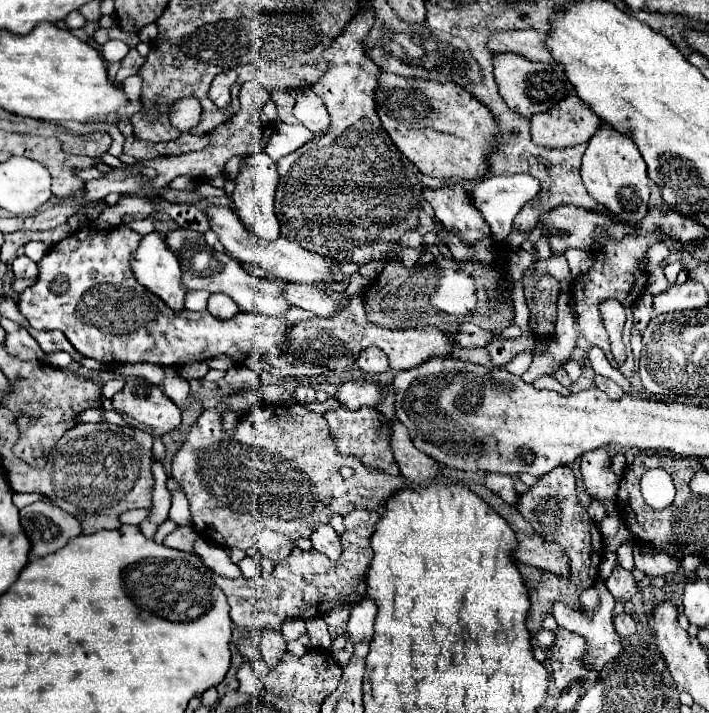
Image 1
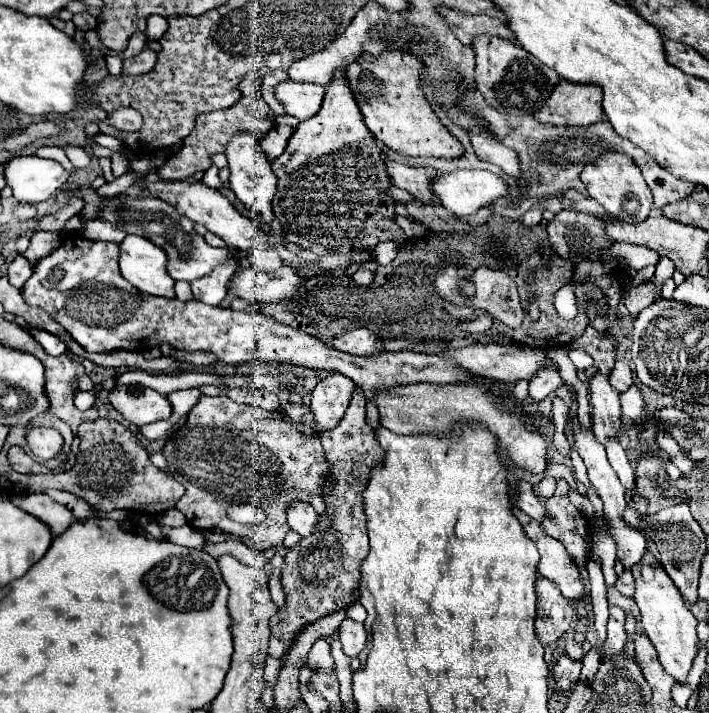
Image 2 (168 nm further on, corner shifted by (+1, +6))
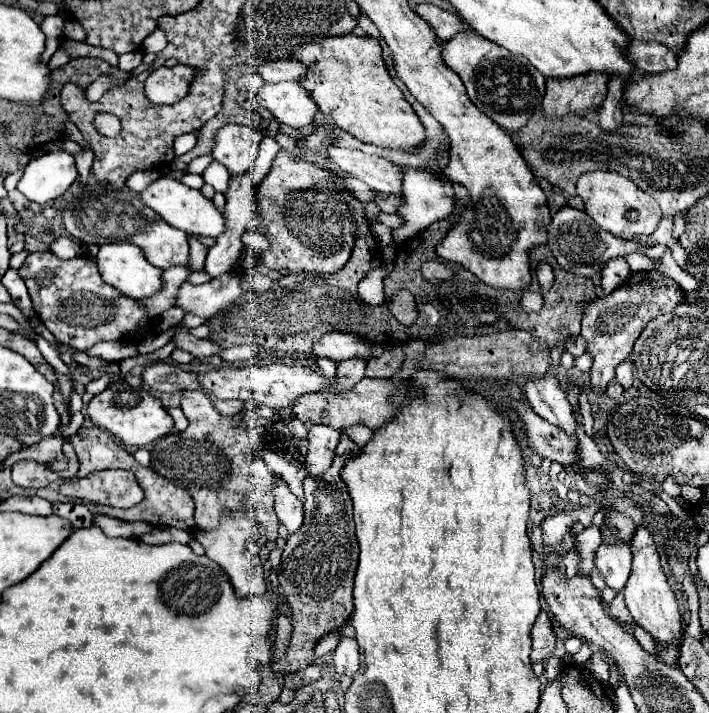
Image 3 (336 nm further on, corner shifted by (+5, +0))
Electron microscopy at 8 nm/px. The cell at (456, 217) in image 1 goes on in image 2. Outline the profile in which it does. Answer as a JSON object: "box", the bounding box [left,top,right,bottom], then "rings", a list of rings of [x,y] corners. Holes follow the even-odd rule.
{"box":[384,159,438,203],"rings":[[[384,159],[384,169],[388,173],[388,179],[394,187],[400,187],[404,191],[408,191],[412,197],[420,199],[422,203],[426,203],[428,199],[434,199],[432,191],[430,191],[430,181],[432,177],[438,175],[436,169],[432,167],[410,167],[392,159]]]}

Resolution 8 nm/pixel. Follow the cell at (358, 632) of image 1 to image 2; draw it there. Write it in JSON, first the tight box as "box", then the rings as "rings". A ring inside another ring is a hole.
{"box":[338,619,366,659],"rings":[[[344,619],[338,631],[338,639],[342,643],[342,651],[352,659],[358,657],[358,653],[366,645],[366,629],[362,623],[356,623],[352,619]]]}

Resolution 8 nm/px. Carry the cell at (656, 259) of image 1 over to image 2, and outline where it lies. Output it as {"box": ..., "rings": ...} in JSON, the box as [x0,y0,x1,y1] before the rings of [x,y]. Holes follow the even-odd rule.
{"box":[604,243,660,269],"rings":[[[616,243],[610,247],[610,251],[604,253],[604,263],[608,263],[614,257],[626,257],[628,267],[632,269],[642,269],[646,265],[656,265],[660,261],[660,255],[656,255],[648,247],[638,247],[638,245],[628,245],[628,243]]]}

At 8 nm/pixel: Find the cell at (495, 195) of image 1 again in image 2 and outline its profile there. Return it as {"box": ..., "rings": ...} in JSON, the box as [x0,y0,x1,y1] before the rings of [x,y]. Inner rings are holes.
{"box":[430,169,508,217],"rings":[[[470,169],[440,173],[430,187],[440,205],[456,217],[474,215],[486,203],[508,193],[508,185],[498,175]]]}

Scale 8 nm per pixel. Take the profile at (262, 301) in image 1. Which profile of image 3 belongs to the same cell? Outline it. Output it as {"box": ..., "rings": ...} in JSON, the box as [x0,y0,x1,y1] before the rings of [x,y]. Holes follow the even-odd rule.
{"box":[64,189,204,285],"rings":[[[96,189],[96,191],[86,191],[74,197],[72,203],[64,209],[64,227],[66,231],[80,239],[82,243],[90,245],[104,245],[104,243],[120,243],[120,241],[130,241],[138,245],[146,259],[156,265],[158,269],[170,269],[170,267],[186,267],[188,269],[188,279],[186,283],[200,285],[204,283],[204,271],[196,271],[188,263],[188,241],[186,233],[168,225],[156,211],[150,207],[144,207],[142,199],[132,193],[132,191],[122,191],[122,189]]]}

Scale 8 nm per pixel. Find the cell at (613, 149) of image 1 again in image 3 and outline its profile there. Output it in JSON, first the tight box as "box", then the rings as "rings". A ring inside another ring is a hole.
{"box":[576,171,662,239],"rings":[[[590,171],[580,175],[576,191],[584,201],[586,213],[600,227],[622,239],[632,239],[634,235],[650,235],[662,219],[658,203],[652,197],[648,197],[642,189],[638,189],[638,185],[632,179],[622,177],[614,171]]]}

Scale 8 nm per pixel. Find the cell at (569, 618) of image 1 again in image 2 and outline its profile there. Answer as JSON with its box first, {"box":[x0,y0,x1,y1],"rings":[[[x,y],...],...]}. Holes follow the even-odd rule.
{"box":[552,655,582,695],"rings":[[[562,655],[552,667],[552,675],[556,679],[560,695],[568,695],[572,685],[578,681],[582,669],[582,661],[572,661],[568,655]]]}

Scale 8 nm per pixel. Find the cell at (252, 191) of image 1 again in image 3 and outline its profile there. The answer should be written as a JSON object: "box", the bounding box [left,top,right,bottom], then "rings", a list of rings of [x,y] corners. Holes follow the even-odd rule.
{"box":[212,125,262,177],"rings":[[[224,125],[216,133],[216,147],[212,157],[222,163],[232,177],[240,177],[252,167],[260,141],[262,131],[256,127]]]}

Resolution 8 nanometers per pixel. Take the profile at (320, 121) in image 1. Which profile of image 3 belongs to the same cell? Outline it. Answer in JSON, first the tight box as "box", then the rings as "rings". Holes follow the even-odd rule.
{"box":[256,83,318,129],"rings":[[[264,83],[256,93],[256,99],[280,123],[296,129],[310,125],[318,113],[316,103],[300,83]]]}

